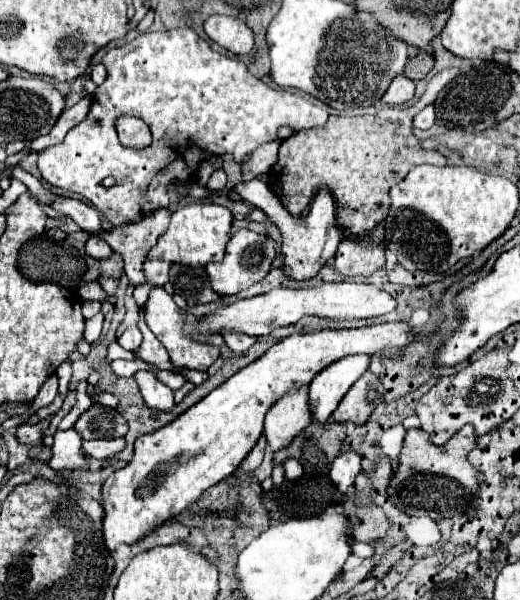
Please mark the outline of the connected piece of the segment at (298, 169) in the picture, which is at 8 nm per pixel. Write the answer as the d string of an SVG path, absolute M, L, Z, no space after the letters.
M444 68L438 74L434 74L426 86L426 92L410 108L394 106L394 108L388 108L374 116L330 116L326 126L322 126L322 128L310 128L310 130L300 130L296 134L292 134L290 138L286 138L280 144L278 162L270 170L270 182L268 182L270 188L274 190L274 194L280 198L280 202L292 216L300 216L304 212L304 208L312 204L316 192L320 188L326 188L334 196L336 214L338 214L338 222L342 228L346 228L354 236L372 230L380 220L384 220L388 216L388 206L390 206L388 190L394 184L398 184L414 164L424 162L424 164L434 164L434 166L446 166L446 162L448 162L446 156L442 156L436 150L422 148L420 140L412 132L412 116L422 110L422 104L432 104L436 100L438 92L458 72L460 72L460 68Z

